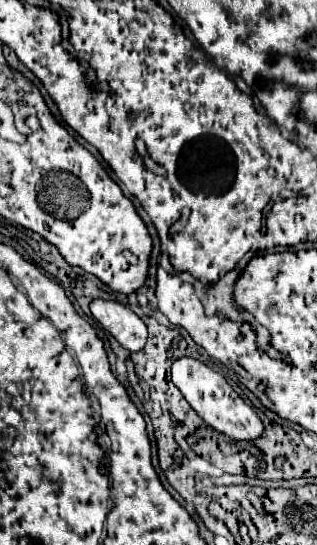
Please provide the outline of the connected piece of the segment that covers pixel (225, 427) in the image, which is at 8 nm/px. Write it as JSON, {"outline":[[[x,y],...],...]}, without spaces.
{"outline":[[[191,357],[177,359],[173,363],[173,383],[183,393],[187,403],[197,411],[197,415],[215,431],[221,431],[227,437],[237,441],[257,439],[263,433],[263,423],[255,415],[255,411],[233,391],[233,387],[225,381],[225,377],[221,377],[217,371],[213,371],[205,363]]]}

